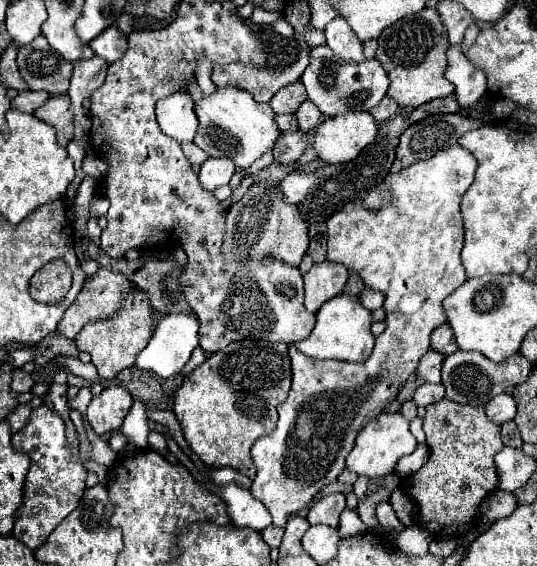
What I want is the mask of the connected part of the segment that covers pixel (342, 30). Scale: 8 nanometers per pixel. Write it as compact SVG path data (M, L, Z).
M334 18L326 26L326 44L334 52L336 58L346 62L362 62L362 42L358 42L356 34L350 30L350 24L344 18Z

